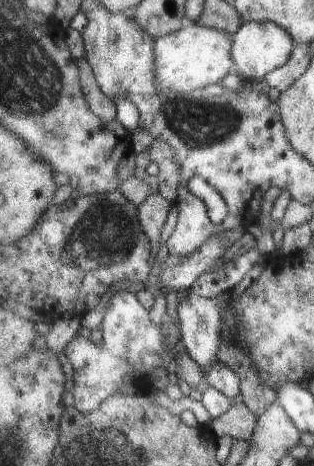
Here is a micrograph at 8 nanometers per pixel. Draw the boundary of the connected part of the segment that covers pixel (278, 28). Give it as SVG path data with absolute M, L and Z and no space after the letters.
M248 21L235 33L234 37L233 56L238 64L239 73L252 81L258 78L266 79L269 73L288 63L297 46L292 35L286 31L284 25L278 25L278 22Z

